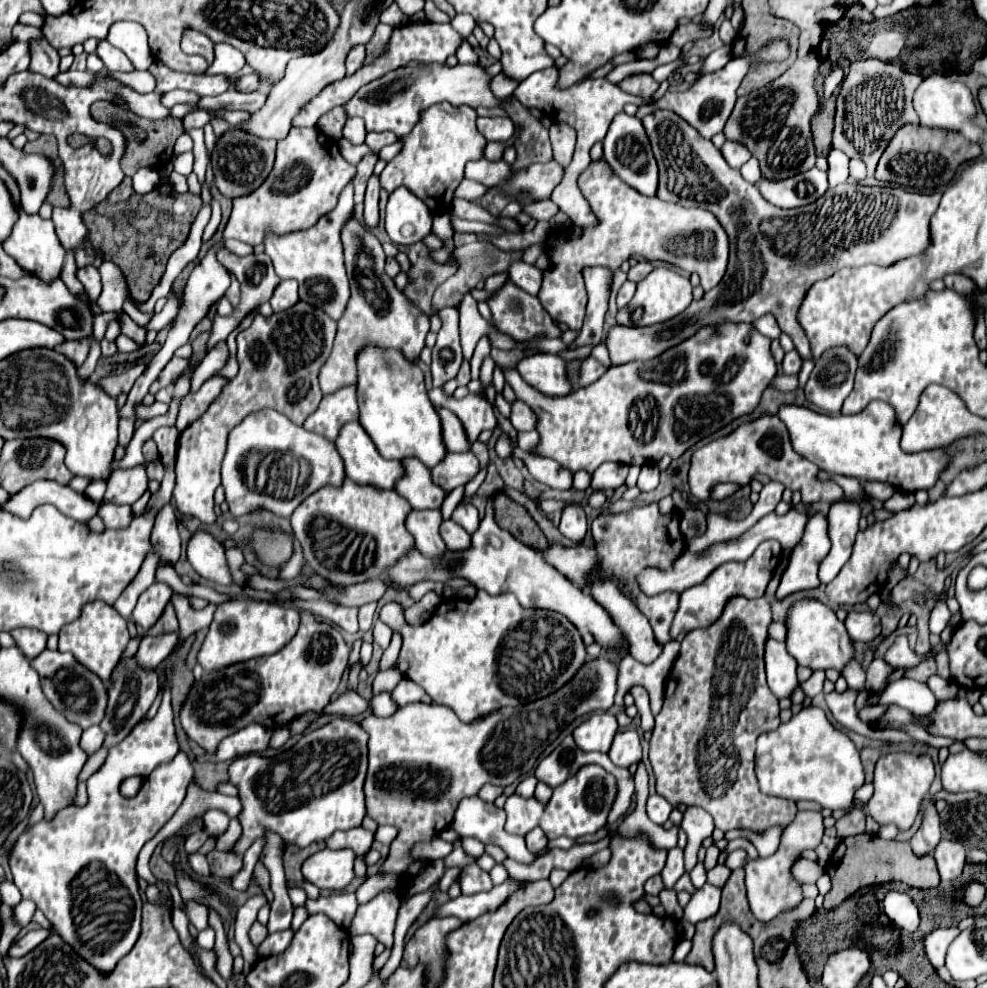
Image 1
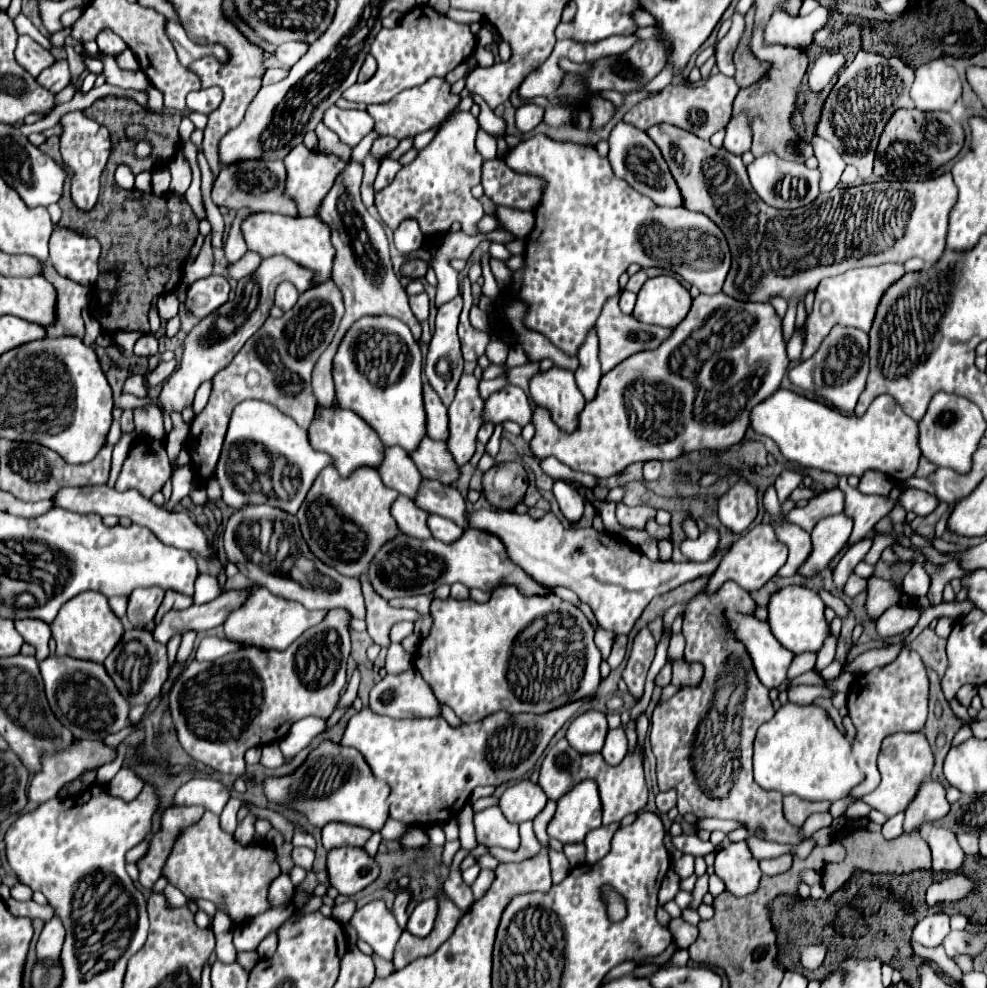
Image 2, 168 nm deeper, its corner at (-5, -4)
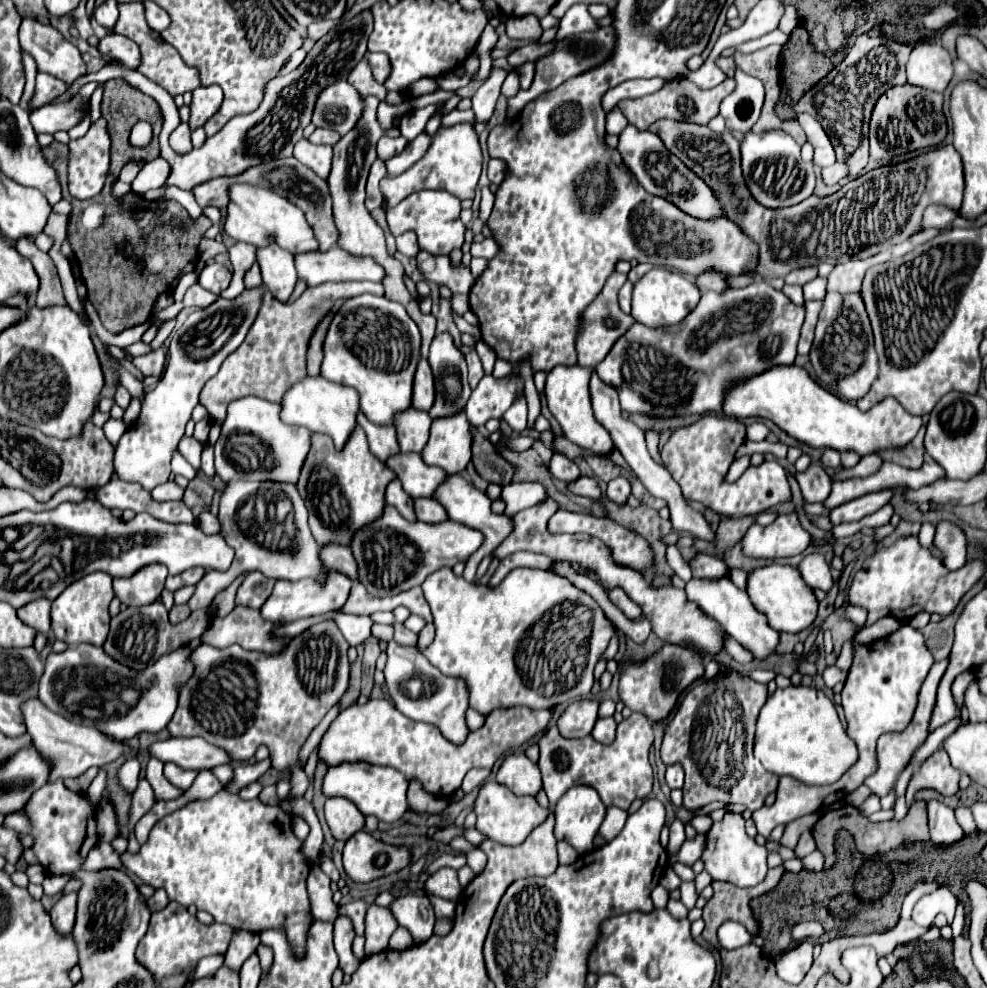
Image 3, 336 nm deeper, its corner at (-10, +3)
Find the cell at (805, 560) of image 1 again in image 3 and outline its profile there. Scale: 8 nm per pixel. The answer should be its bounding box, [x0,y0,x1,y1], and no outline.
[831,490,893,524]

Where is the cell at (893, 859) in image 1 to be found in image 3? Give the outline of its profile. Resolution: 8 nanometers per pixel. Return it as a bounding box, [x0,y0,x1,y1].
[811,800,929,868]

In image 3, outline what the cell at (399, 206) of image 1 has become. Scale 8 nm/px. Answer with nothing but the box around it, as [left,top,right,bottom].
[395,232,419,258]

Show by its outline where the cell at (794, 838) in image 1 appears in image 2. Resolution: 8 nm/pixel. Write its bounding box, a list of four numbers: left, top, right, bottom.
[802,813,832,837]

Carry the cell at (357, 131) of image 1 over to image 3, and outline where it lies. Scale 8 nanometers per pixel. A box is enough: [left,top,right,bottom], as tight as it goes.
[311,78,361,134]

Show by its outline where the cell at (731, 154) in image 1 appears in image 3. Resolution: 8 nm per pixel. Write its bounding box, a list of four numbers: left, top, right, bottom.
[719,68,763,132]

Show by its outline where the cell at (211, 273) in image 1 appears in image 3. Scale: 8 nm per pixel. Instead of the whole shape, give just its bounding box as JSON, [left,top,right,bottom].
[199,264,231,294]

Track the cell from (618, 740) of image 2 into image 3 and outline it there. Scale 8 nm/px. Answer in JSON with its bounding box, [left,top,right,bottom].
[591,718,617,744]

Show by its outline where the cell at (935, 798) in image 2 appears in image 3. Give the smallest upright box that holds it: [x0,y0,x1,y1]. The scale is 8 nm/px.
[907,750,961,804]

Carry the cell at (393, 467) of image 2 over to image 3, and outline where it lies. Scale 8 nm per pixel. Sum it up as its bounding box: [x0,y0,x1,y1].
[357,412,399,462]

